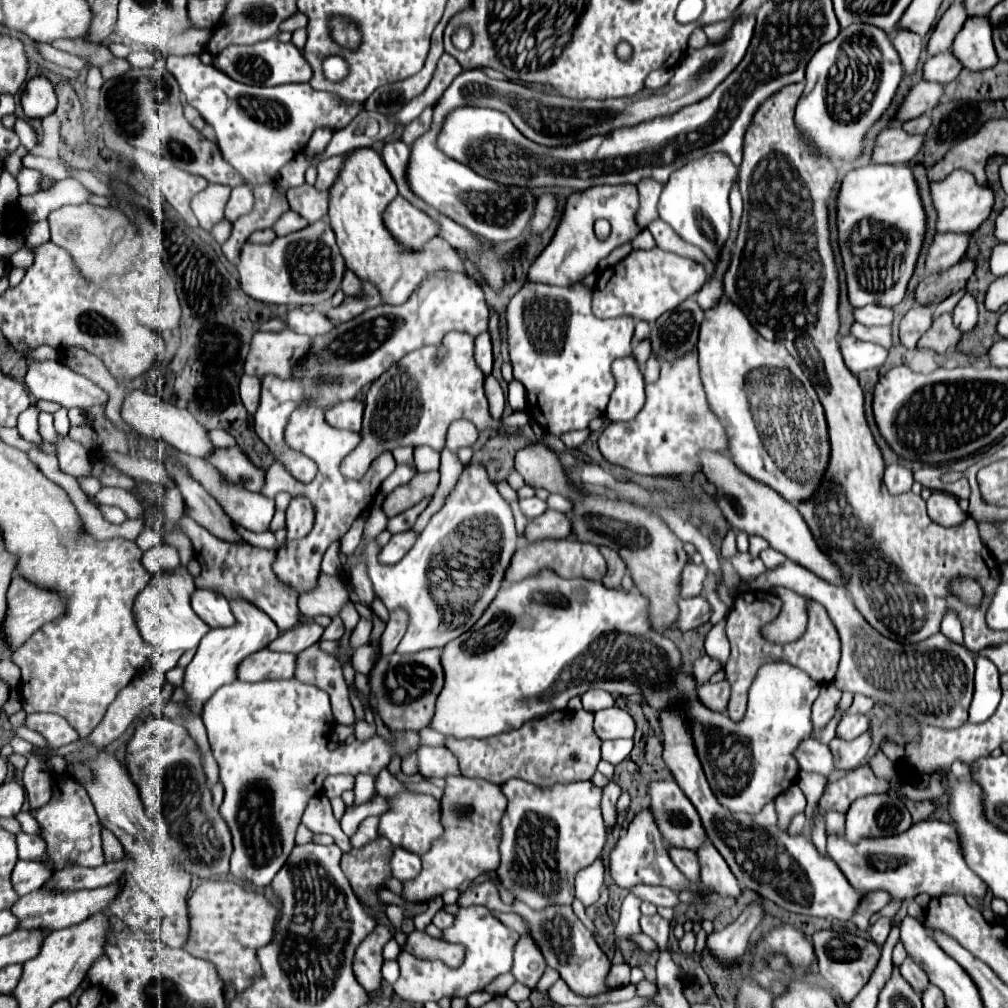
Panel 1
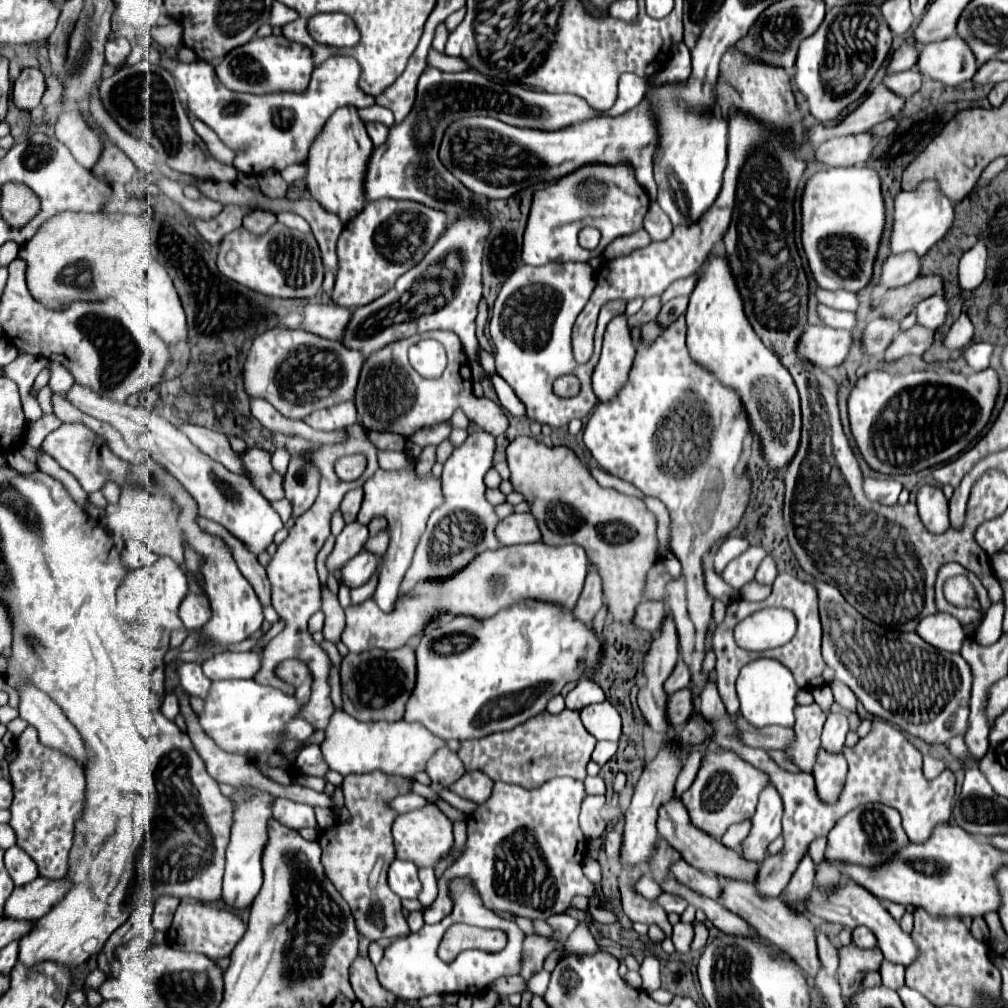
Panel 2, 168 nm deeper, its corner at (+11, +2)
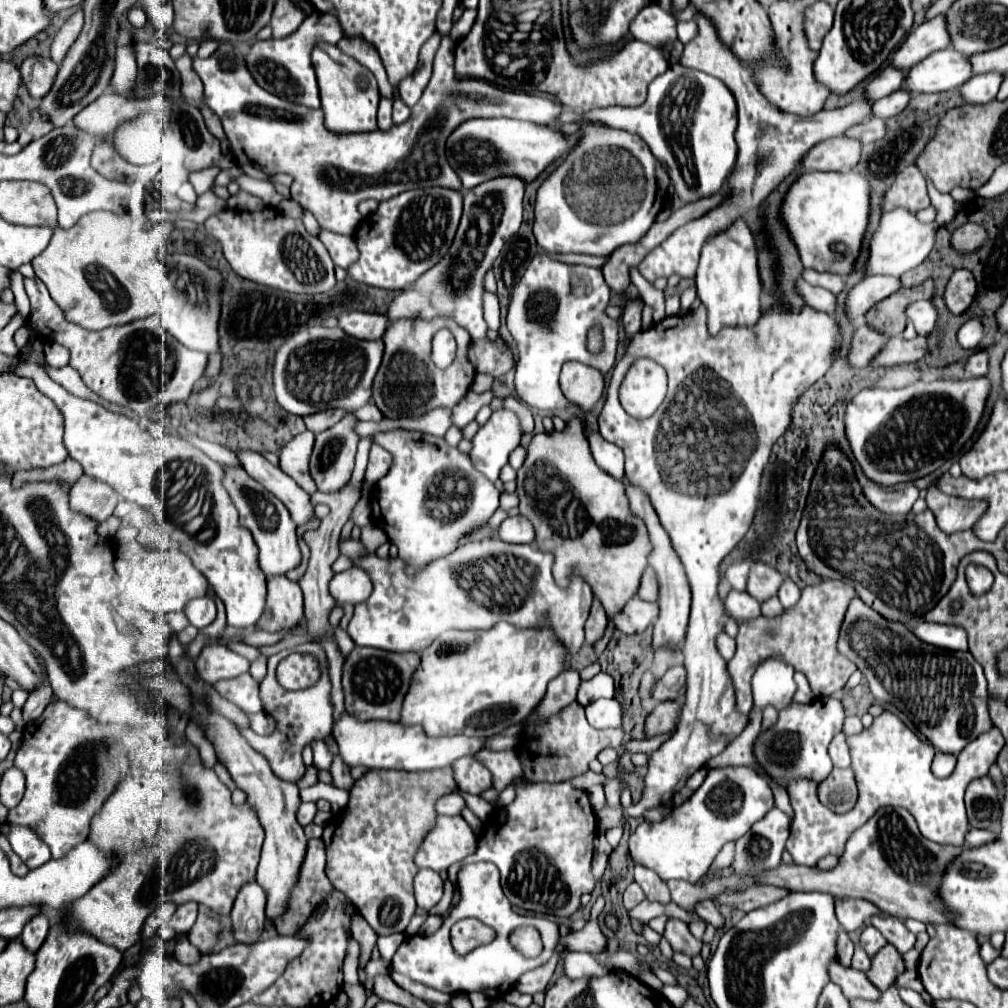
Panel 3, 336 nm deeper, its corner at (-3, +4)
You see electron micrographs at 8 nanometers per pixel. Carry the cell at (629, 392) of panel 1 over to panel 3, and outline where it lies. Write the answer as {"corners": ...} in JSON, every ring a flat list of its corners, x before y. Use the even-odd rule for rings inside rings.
{"corners":[[633,298,625,304,623,310,623,326,625,326,625,336,631,338,641,330,641,312,643,312,643,298]]}

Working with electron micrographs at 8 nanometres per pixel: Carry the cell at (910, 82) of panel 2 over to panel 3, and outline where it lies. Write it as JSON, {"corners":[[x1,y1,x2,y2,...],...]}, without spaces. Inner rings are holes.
{"corners":[[897,90,897,92,889,94,887,98,877,100,871,106,871,116,883,118,883,120,893,118,893,116,897,116,897,114,903,112,903,108,907,106,907,102,909,102,909,92,907,90]]}

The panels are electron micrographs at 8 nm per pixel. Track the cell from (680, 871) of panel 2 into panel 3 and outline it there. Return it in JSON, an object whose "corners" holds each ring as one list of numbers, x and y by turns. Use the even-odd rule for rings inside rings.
{"corners":[[751,886,743,892,723,892,715,900,719,904,735,904,739,910,751,912,755,908,763,908,771,902,777,902,787,894,791,894,791,890,783,890,779,886]]}

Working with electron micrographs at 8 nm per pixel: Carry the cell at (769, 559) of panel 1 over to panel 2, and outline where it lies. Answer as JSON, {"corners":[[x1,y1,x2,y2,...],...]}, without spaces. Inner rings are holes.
{"corners":[[765,556,763,562,761,562,759,568,757,568,755,580,757,580,757,582,765,582,765,584,773,584,775,576,777,576,777,568,775,568,775,564,773,564,773,558,771,558,771,556]]}

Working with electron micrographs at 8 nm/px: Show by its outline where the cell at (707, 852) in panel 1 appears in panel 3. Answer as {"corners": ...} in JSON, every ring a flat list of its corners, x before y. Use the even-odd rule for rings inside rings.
{"corners":[[833,960,831,968,829,968,829,974,831,974,831,982,835,982,837,986,841,986,843,994,853,1000,853,998,863,998,863,1000,875,1000,879,998,879,990,869,982,867,974,865,972,859,972,855,968,843,968,839,964,839,960]]}

